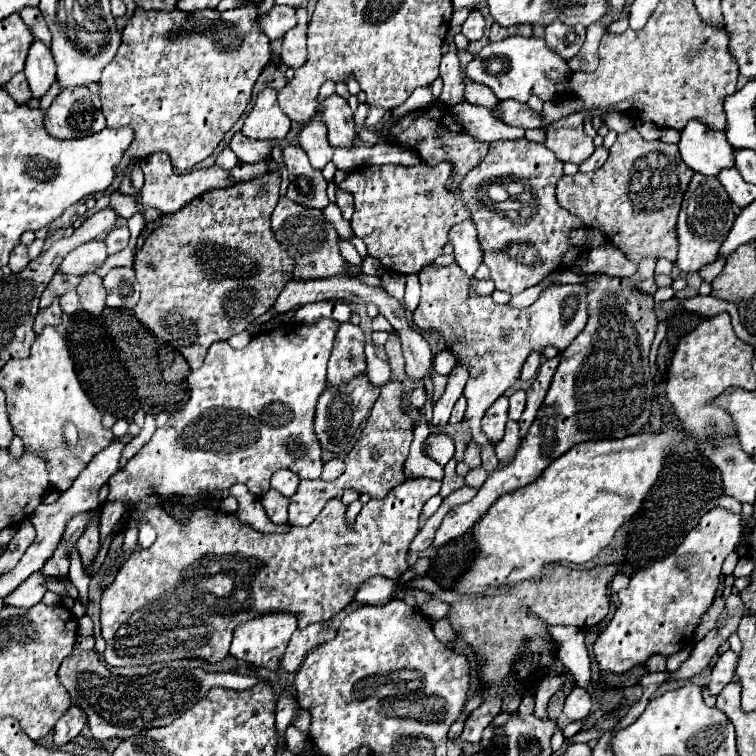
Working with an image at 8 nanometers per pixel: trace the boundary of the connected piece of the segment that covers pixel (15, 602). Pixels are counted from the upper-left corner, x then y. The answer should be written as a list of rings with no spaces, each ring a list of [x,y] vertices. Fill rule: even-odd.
[[[36,572],[34,576],[30,576],[30,580],[24,580],[10,596],[6,596],[4,604],[14,606],[14,608],[32,608],[34,604],[42,600],[46,590],[48,588],[44,584],[44,576]]]

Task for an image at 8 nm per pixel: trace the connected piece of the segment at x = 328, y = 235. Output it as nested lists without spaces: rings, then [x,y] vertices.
[[[280,198],[274,214],[272,214],[272,230],[280,244],[286,246],[288,254],[296,260],[294,278],[296,280],[316,280],[316,278],[330,278],[346,272],[346,260],[340,256],[338,250],[338,234],[330,222],[324,220],[322,210],[302,208],[288,198]]]

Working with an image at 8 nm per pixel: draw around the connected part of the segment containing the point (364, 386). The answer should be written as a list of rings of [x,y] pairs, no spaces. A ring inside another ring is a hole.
[[[366,374],[354,378],[352,382],[348,382],[342,388],[324,390],[322,396],[318,398],[318,408],[316,408],[316,418],[314,418],[314,434],[316,434],[322,450],[328,450],[332,454],[348,452],[352,438],[356,436],[360,424],[366,420],[368,410],[376,402],[378,394],[380,394],[380,388],[370,386]]]

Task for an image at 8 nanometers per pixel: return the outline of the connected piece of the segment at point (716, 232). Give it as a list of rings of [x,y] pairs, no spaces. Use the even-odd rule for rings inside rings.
[[[694,174],[692,182],[684,194],[680,216],[678,216],[678,226],[676,226],[678,242],[680,242],[676,266],[682,272],[700,272],[706,264],[716,262],[722,240],[726,240],[726,236],[736,220],[732,206],[734,204],[730,202],[728,192],[722,188],[718,178]]]

